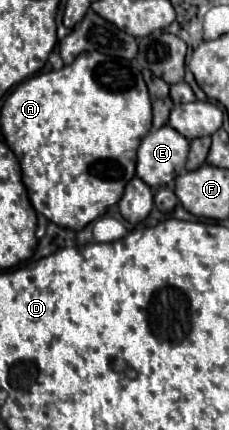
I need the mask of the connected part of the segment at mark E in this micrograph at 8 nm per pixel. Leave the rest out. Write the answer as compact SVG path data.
M170 125L148 133L138 147L136 175L150 187L170 185L184 173L188 145L190 141Z

